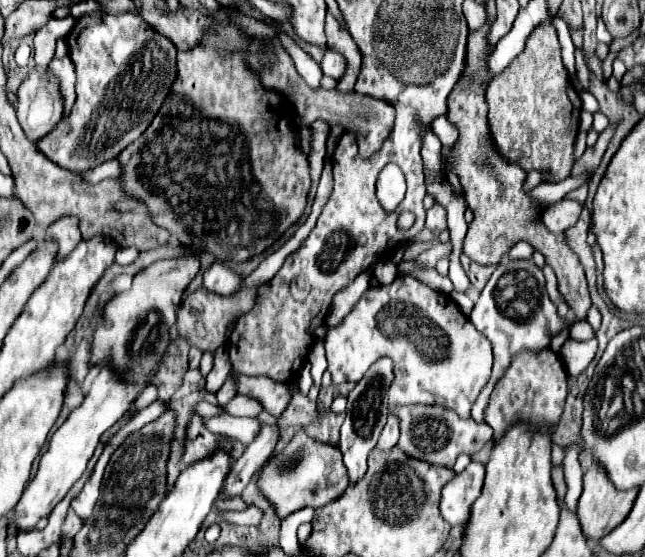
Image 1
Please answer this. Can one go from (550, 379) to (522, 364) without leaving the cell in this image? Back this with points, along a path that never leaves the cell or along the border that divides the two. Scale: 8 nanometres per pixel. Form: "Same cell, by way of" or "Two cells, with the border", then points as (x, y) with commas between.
Same cell, by way of (534, 378)

